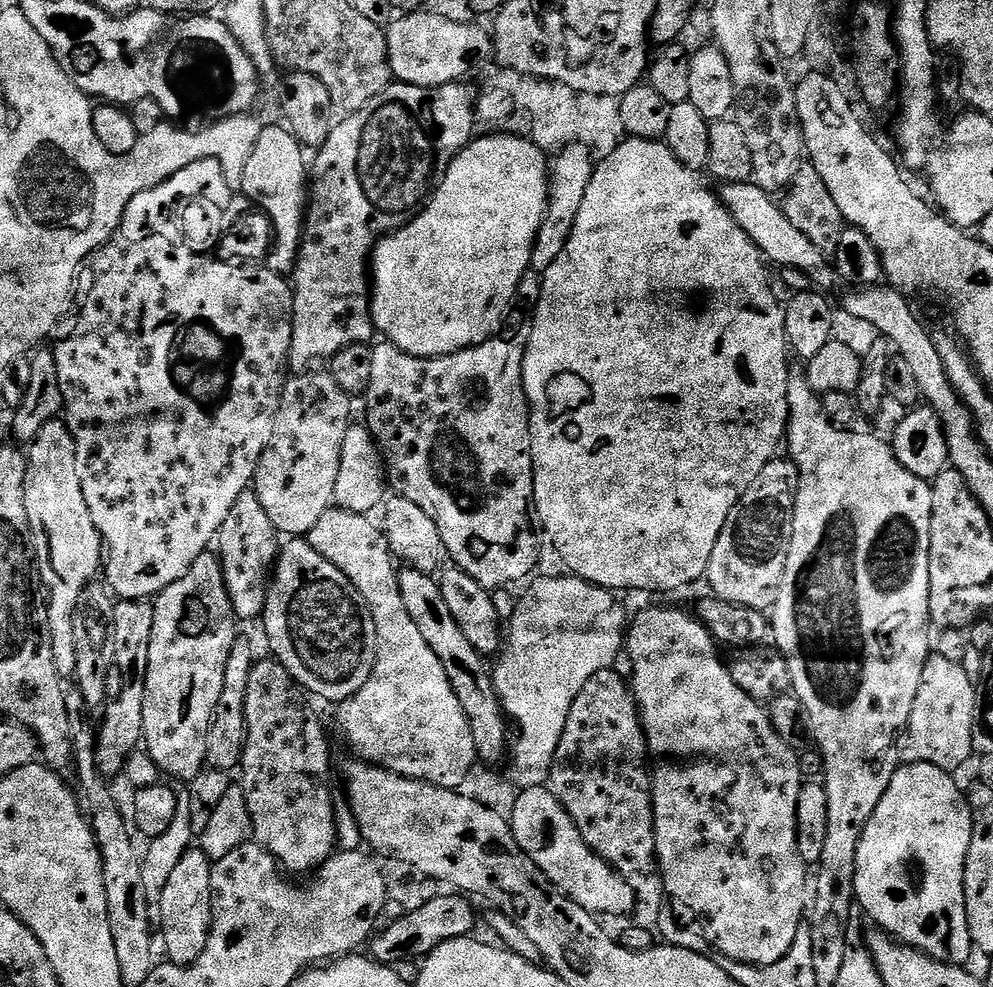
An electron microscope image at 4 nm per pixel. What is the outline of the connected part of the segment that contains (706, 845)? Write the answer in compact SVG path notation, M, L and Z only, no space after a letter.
M648 608L645 612L640 612L636 616L636 621L631 621L630 627L626 632L626 660L632 663L632 676L630 675L630 687L633 696L636 697L636 704L640 708L640 720L644 723L644 737L648 739L648 754L650 757L650 771L652 774L652 809L654 810L654 834L656 835L656 862L658 865L658 873L664 879L664 888L673 896L671 899L675 901L681 909L689 908L698 919L701 920L702 931L704 936L712 943L713 949L722 954L726 954L726 958L734 958L743 964L753 964L756 968L765 968L774 962L778 962L790 950L790 946L794 946L794 938L798 934L798 930L806 920L806 896L804 900L804 887L809 887L810 872L806 867L803 858L798 854L798 834L796 833L796 815L798 814L798 794L800 793L800 785L802 777L800 774L800 756L798 752L792 749L779 737L775 732L774 726L771 724L771 718L766 711L765 705L759 700L750 698L750 694L746 694L746 690L742 690L738 686L738 682L734 682L731 667L727 663L724 664L716 657L718 645L716 639L709 634L706 626L701 620L696 619L691 611L683 612L680 608Z

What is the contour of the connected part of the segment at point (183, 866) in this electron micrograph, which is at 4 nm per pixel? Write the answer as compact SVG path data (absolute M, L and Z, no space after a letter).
M199 847L189 848L174 866L166 890L162 890L162 902L158 909L160 932L164 935L167 959L174 964L193 964L206 950L208 935L212 929L212 866L213 861Z

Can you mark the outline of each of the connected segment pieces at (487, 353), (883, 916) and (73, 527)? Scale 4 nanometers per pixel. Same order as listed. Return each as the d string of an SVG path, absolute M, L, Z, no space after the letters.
M501 331L477 348L467 348L449 356L411 356L398 346L387 342L380 342L372 348L374 363L370 365L370 386L366 393L368 399L367 428L372 431L372 438L386 469L386 480L393 493L404 496L414 506L422 506L426 514L438 526L438 534L442 534L444 551L447 559L455 567L460 568L474 582L489 590L507 589L519 580L527 581L537 571L536 563L540 560L540 540L537 525L534 523L534 470L532 469L532 427L530 426L530 413L528 411L528 395L524 389L524 355L530 342L530 331L522 332Z
M901 763L858 842L852 891L859 911L861 908L877 929L943 964L964 966L974 953L964 893L966 854L972 841L972 805L948 776L951 775L938 766Z
M57 418L46 422L42 430L30 442L26 459L26 482L24 497L26 498L26 518L32 531L32 545L36 551L36 566L40 570L40 579L48 597L48 633L50 646L54 650L54 670L62 678L76 675L78 666L78 646L74 643L74 614L78 606L78 598L82 590L97 579L96 571L102 568L102 541L100 532L94 526L94 518L90 518L90 506L86 506L86 498L82 498L82 482L78 478L76 465L76 447L63 419Z

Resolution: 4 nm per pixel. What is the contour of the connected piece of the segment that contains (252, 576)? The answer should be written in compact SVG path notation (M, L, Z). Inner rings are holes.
M255 490L238 494L238 502L234 502L230 514L226 514L226 522L222 522L214 544L218 549L220 565L224 568L226 590L230 594L237 621L259 621L264 615L268 585L276 567L282 540L274 522L270 522L270 518L266 516L266 509Z

